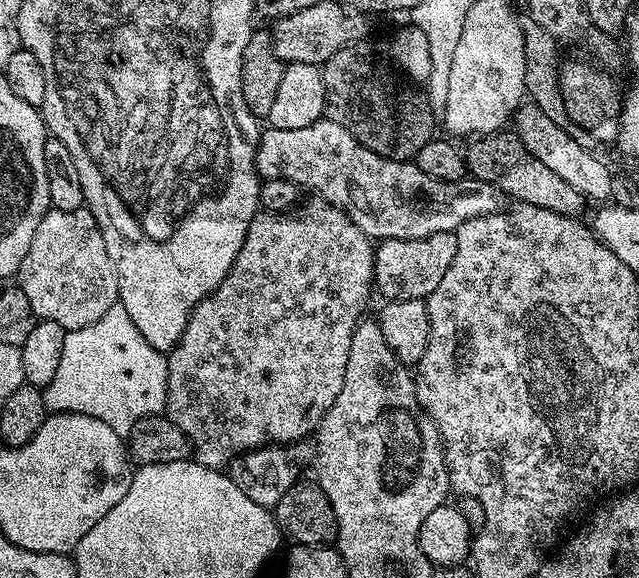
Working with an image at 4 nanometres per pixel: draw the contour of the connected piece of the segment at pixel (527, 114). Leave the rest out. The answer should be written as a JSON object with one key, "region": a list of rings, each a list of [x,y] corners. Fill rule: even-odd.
{"region":[[[533,105],[523,106],[517,112],[516,121],[517,119],[516,134],[518,140],[528,149],[528,153],[540,157],[540,161],[544,161],[544,165],[548,165],[548,169],[552,169],[552,173],[559,175],[563,181],[568,181],[568,185],[572,185],[572,189],[576,189],[588,201],[610,199],[614,180],[612,171],[609,171],[580,140],[573,139],[565,131],[567,128],[563,124],[552,121],[552,117],[548,117],[548,113],[544,113]]]}

